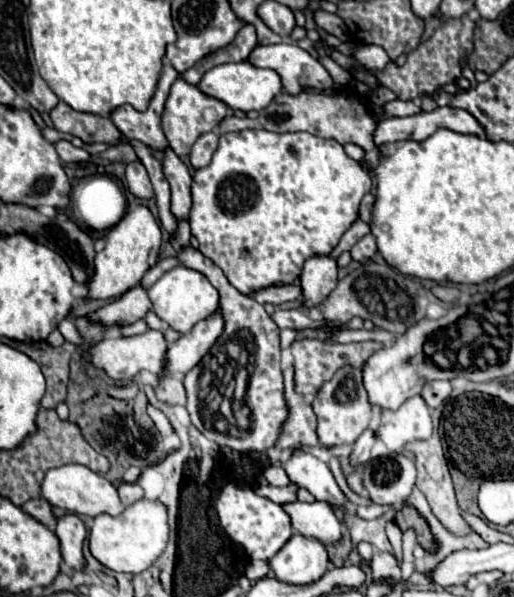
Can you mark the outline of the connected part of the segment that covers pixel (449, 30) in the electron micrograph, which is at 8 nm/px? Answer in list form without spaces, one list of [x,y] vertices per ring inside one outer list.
[[[462,16],[460,20],[444,20],[444,24],[434,32],[434,36],[426,42],[422,42],[416,50],[412,50],[406,56],[406,62],[402,66],[398,66],[394,60],[390,60],[386,64],[384,70],[372,70],[362,66],[354,56],[346,56],[340,50],[332,50],[330,58],[340,64],[344,70],[366,70],[368,74],[376,76],[380,86],[390,88],[400,100],[416,100],[416,98],[426,98],[426,96],[434,96],[440,92],[442,86],[446,86],[452,80],[458,80],[462,76],[462,68],[468,62],[468,56],[474,50],[474,22],[468,16]]]

